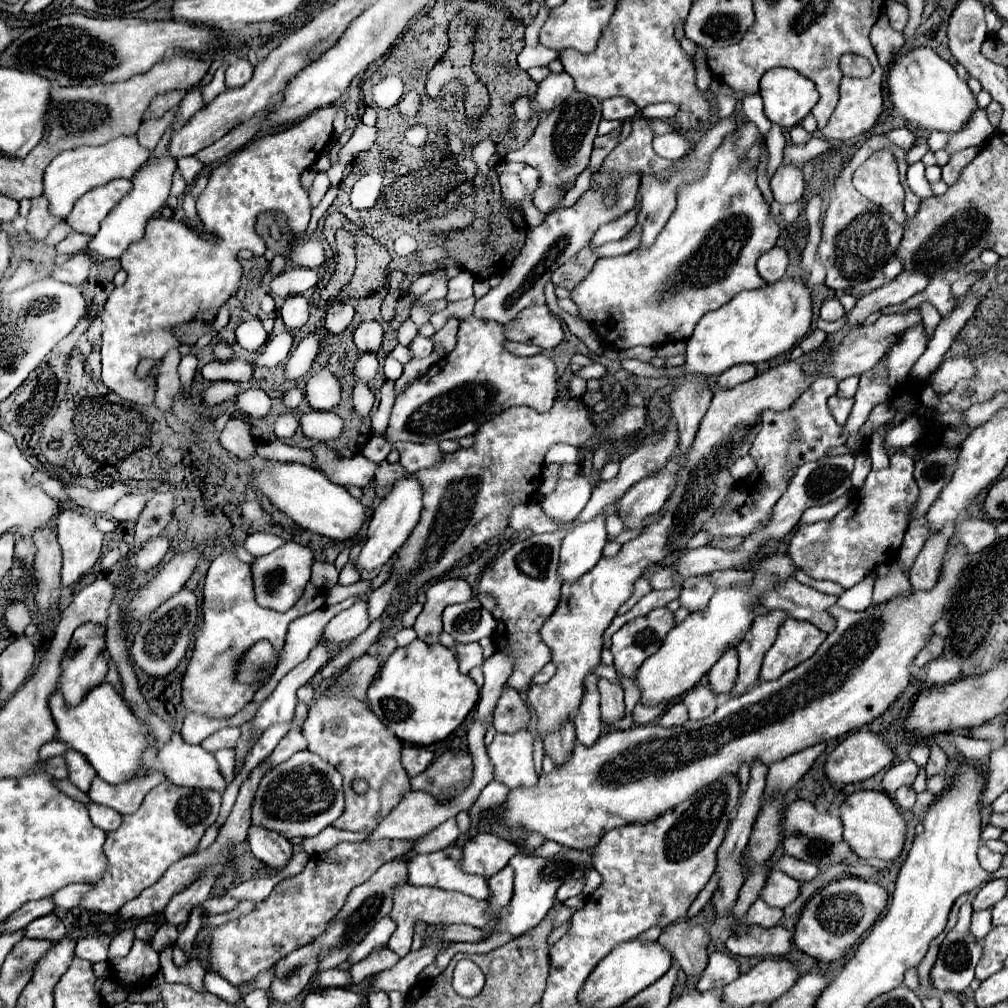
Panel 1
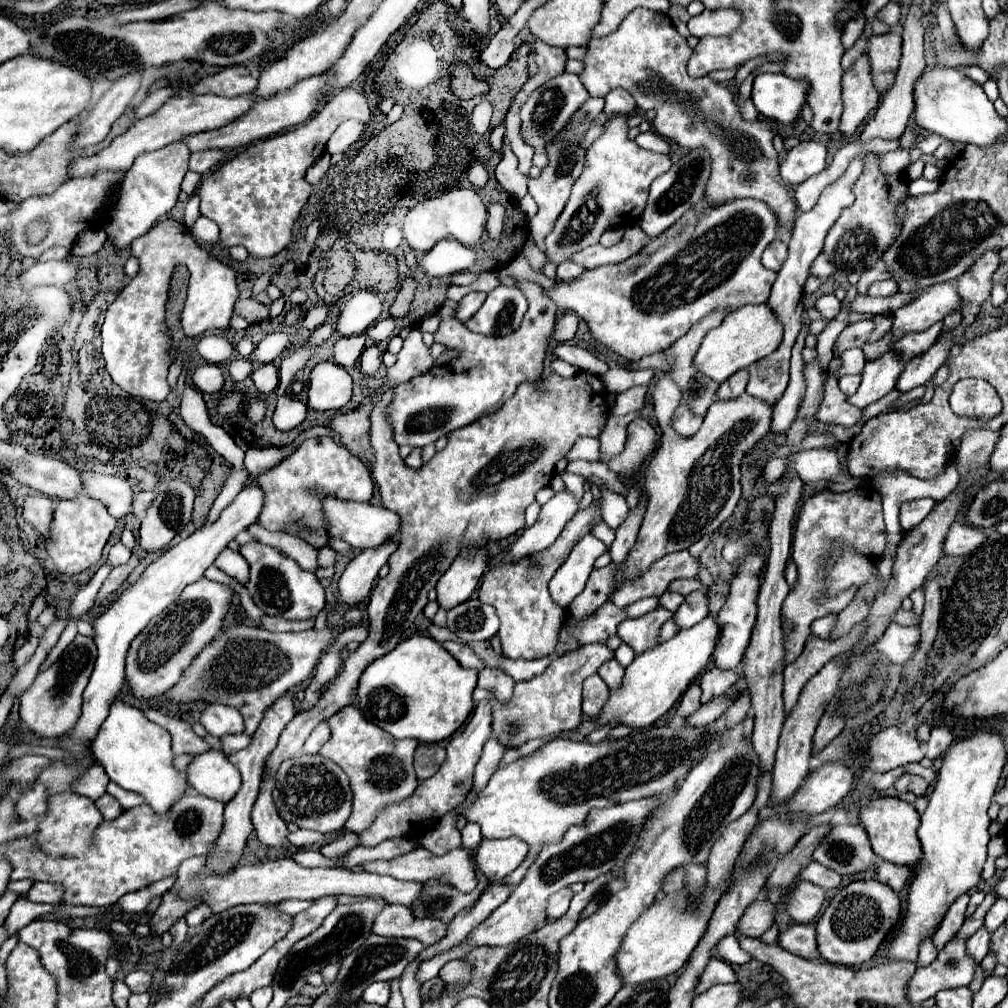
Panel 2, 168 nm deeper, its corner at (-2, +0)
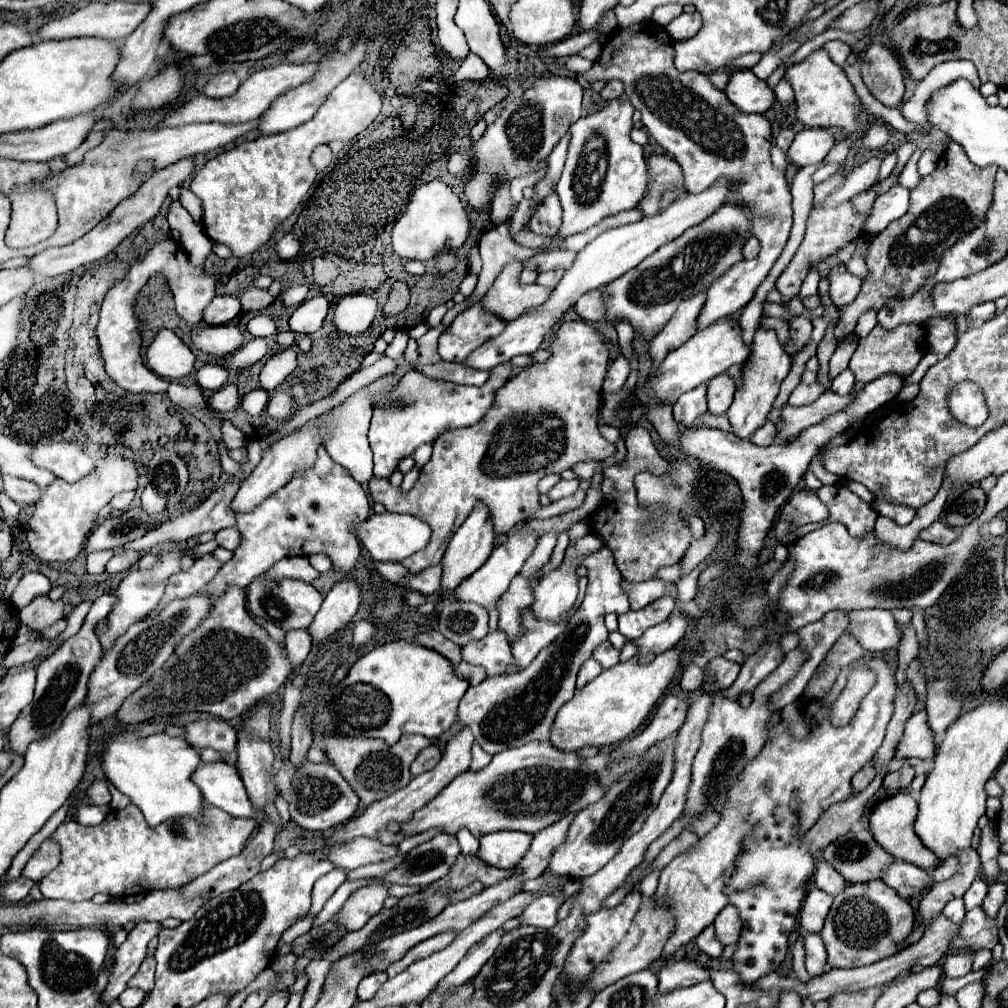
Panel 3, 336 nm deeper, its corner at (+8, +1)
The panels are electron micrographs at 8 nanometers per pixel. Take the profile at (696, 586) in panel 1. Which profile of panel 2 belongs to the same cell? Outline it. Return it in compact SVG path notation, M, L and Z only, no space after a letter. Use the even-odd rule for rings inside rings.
M691 592L685 598L685 602L679 606L679 610L675 612L673 620L675 620L677 628L691 628L691 626L699 624L707 614L709 614L707 596L703 592Z

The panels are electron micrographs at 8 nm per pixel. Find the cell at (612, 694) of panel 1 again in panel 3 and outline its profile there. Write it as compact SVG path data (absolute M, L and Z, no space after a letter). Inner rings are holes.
M605 641L601 647L597 647L597 651L593 651L593 659L599 661L603 669L609 669L619 663L619 651L609 641Z

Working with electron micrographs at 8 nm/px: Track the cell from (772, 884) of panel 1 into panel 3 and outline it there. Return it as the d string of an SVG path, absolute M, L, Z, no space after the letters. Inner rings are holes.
M809 887L805 893L805 901L799 909L799 925L805 931L819 933L821 923L825 921L825 915L829 913L829 907L833 903L833 897L825 891L819 891L817 887Z

